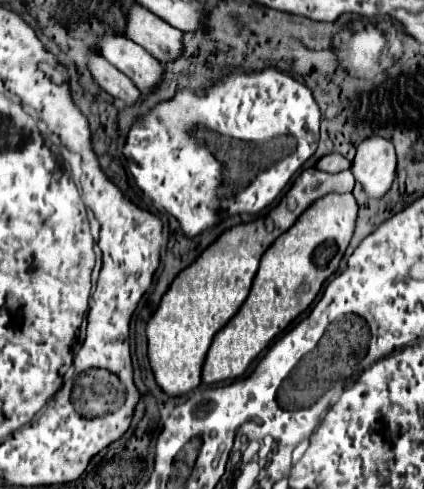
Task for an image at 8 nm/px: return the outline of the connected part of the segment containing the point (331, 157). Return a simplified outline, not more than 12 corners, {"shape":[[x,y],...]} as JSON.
{"shape":[[327,154],[317,168],[331,174],[347,170],[349,160],[341,154]]}

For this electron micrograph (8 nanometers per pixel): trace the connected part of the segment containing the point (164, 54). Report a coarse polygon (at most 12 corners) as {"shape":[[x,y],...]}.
{"shape":[[143,6],[127,14],[125,36],[159,62],[183,54],[183,32]]}

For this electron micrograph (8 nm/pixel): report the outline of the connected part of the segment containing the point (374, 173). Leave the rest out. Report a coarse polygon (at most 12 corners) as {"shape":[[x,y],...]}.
{"shape":[[381,136],[357,146],[351,172],[371,198],[395,178],[395,148]]}

